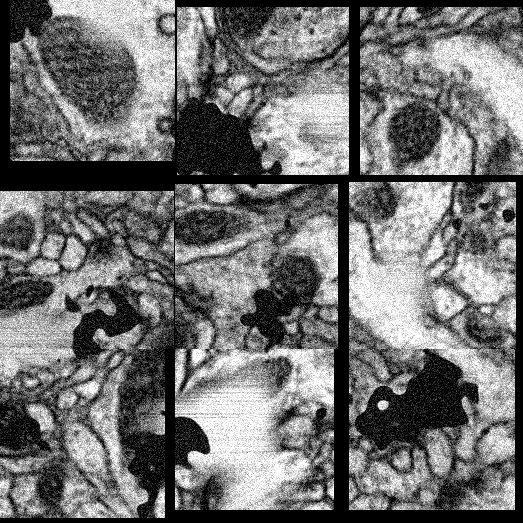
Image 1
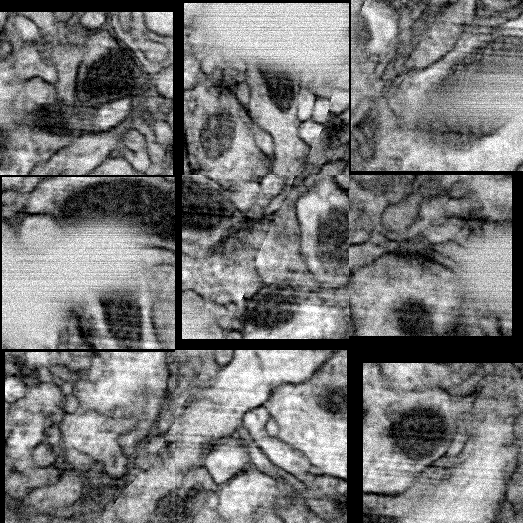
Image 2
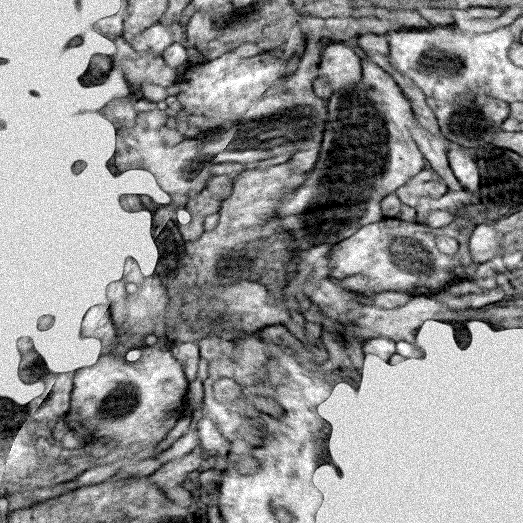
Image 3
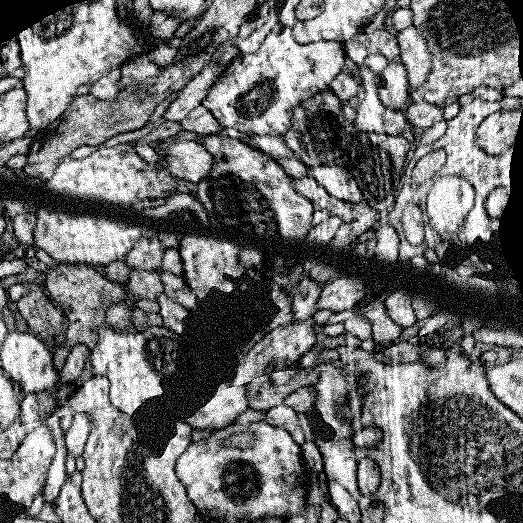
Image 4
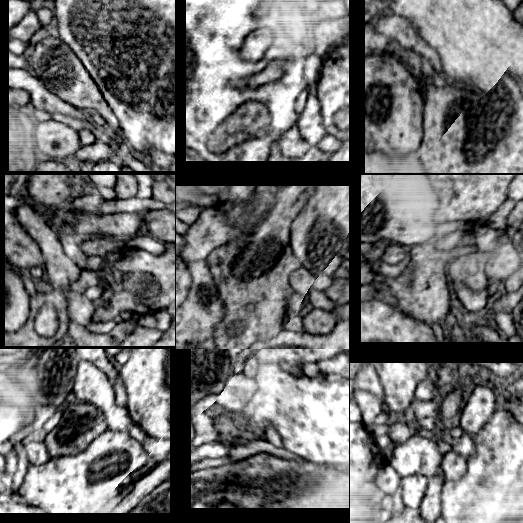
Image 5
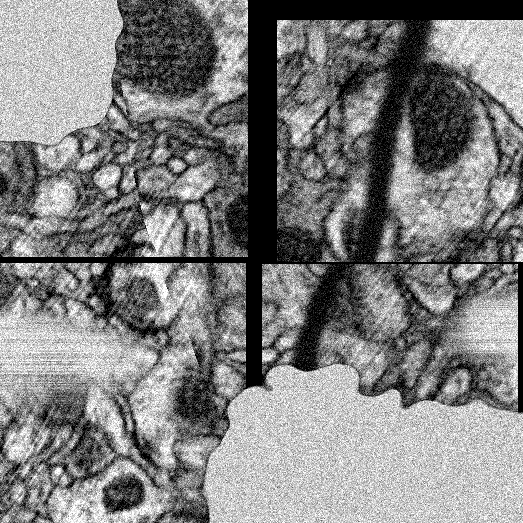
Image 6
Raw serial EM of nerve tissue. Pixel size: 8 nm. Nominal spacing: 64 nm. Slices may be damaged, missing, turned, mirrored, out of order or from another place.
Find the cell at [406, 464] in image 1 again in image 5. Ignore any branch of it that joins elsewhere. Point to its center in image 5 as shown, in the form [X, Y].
[454, 467]

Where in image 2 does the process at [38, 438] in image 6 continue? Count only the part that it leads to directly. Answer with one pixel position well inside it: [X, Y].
[43, 20]

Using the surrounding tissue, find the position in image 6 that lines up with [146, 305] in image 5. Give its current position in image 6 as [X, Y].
[145, 321]

